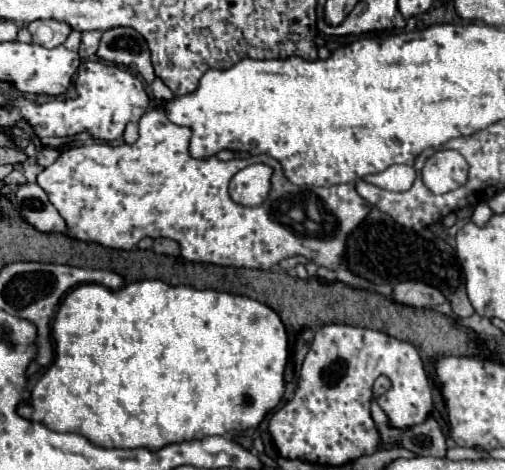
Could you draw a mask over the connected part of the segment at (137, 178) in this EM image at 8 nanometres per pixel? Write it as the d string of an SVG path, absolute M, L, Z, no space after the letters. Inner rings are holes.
M150 109L142 115L140 119L140 137L136 141L136 145L120 145L120 147L110 147L106 143L94 143L94 145L78 145L78 147L70 147L68 151L60 153L60 157L50 165L46 167L40 175L38 175L38 183L40 187L46 191L48 199L52 201L52 205L58 209L58 213L66 219L66 225L68 225L68 235L74 237L74 239L80 239L80 241L96 241L104 247L112 247L112 249L132 249L142 237L150 235L152 239L156 237L168 237L168 239L174 239L180 247L182 247L182 257L186 261L194 261L194 263L214 263L214 265L222 265L222 267L248 267L248 269L270 269L274 267L280 259L286 259L286 257L292 257L292 255L304 255L306 259L312 259L314 263L322 265L322 267L328 267L328 269L336 269L340 263L342 263L342 253L344 253L344 247L346 247L346 237L348 233L366 219L366 215L370 213L370 205L356 193L354 185L352 183L346 183L346 185L334 185L334 187L294 187L282 173L282 167L276 159L268 157L268 155L256 155L256 157L248 157L248 159L232 159L232 161L218 161L216 157L210 157L210 159L192 159L188 155L188 143L190 143L190 129L186 127L178 127L174 123L168 121L166 113L162 109ZM254 163L264 163L268 167L272 167L272 189L270 189L270 195L268 199L258 205L258 207L244 207L240 203L234 203L230 199L230 193L228 193L228 185L230 185L230 179L240 171L244 169L246 165L254 165Z

